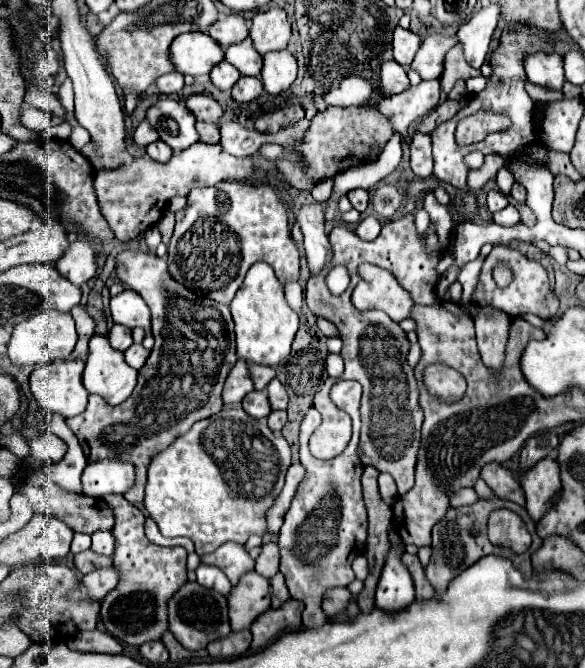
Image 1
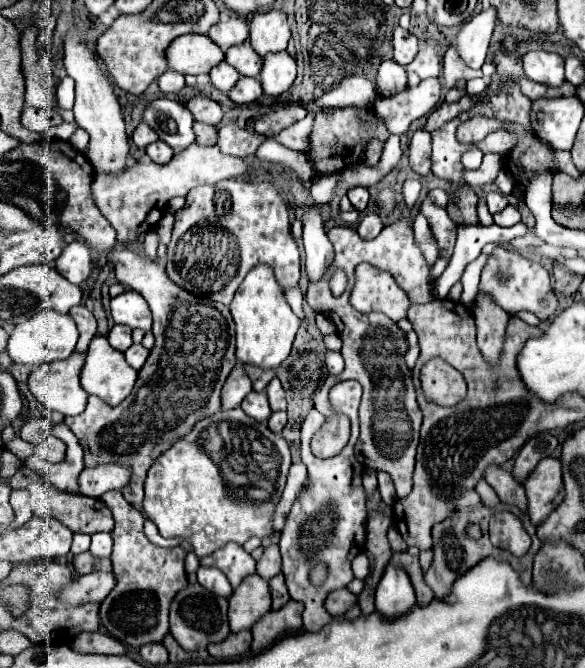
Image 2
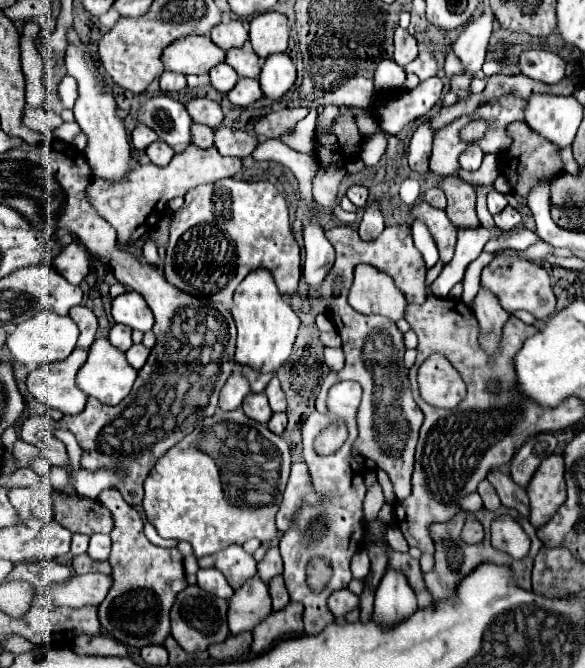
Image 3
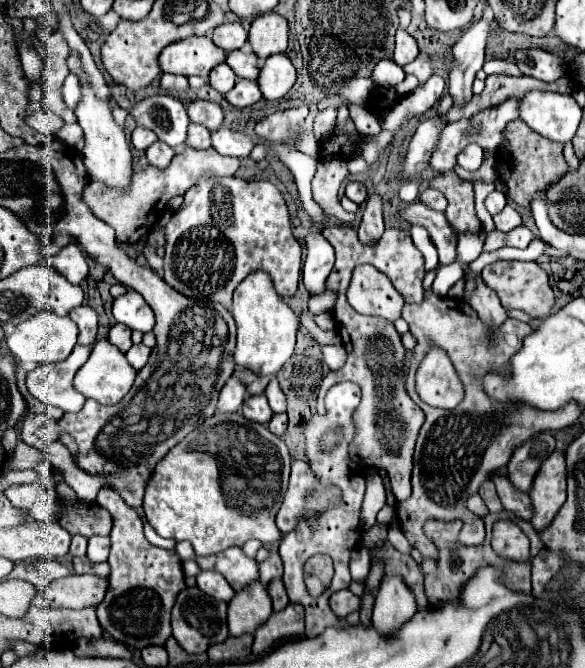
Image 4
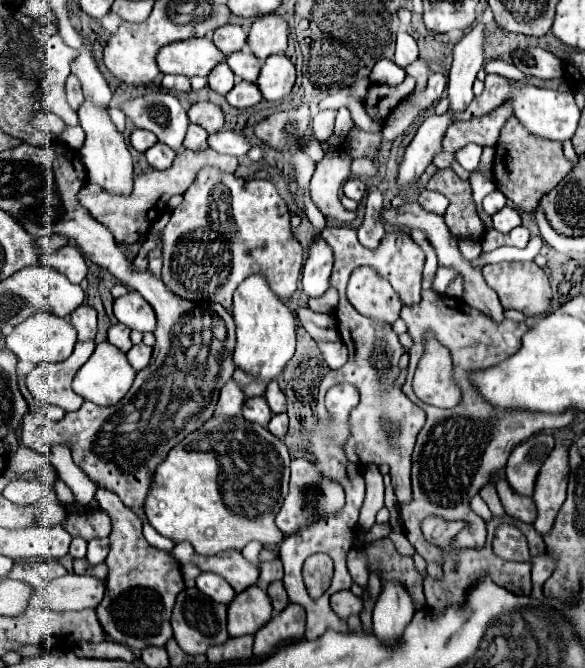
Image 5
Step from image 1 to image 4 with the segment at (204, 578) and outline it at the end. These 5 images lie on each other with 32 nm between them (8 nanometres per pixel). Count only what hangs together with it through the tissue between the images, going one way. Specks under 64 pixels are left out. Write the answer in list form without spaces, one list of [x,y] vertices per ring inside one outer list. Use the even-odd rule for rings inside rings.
[[[200,570],[196,580],[198,580],[198,588],[202,592],[206,592],[208,596],[214,596],[214,598],[224,600],[224,602],[230,602],[230,598],[234,596],[232,586],[216,570]]]

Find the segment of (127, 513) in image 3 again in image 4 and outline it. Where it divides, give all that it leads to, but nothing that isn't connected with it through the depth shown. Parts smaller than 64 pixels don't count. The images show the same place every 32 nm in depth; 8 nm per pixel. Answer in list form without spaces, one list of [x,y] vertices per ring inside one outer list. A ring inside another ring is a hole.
[[[102,488],[96,498],[102,508],[112,514],[114,528],[110,532],[112,550],[110,550],[110,588],[106,598],[96,608],[100,626],[116,640],[126,644],[128,648],[146,648],[146,646],[162,646],[170,634],[170,610],[180,590],[186,588],[182,560],[176,550],[164,550],[148,544],[142,532],[142,520],[134,508],[120,500],[120,494],[114,488]]]

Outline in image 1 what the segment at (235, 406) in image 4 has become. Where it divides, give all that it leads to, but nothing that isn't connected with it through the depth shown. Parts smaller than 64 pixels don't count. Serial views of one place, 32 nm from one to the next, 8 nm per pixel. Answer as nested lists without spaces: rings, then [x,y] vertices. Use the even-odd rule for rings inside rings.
[[[260,262],[248,270],[244,284],[240,286],[240,290],[236,292],[230,304],[230,310],[232,310],[232,318],[236,324],[238,358],[244,358],[254,364],[278,366],[278,362],[290,354],[290,344],[298,330],[300,318],[286,302],[284,288],[276,280],[276,274],[272,272],[268,264]],[[238,360],[224,384],[224,392],[222,392],[224,406],[240,402],[252,390],[254,390],[254,384],[252,384],[250,372],[248,372],[248,364],[244,364],[244,360]]]

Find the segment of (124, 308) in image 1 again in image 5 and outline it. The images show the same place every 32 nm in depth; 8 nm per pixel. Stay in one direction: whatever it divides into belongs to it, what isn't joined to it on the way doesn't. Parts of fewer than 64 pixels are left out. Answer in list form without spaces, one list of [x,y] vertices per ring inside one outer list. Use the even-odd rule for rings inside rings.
[[[134,290],[114,300],[114,316],[130,330],[154,332],[154,326],[156,326],[156,316],[152,306]]]

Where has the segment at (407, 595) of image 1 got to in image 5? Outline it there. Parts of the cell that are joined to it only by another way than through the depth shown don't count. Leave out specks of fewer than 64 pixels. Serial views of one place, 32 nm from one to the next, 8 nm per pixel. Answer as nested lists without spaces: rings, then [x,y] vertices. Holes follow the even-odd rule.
[[[392,580],[384,582],[374,606],[376,636],[386,644],[394,644],[400,638],[404,626],[412,620],[414,612],[412,596],[408,596],[400,584],[392,584]]]

